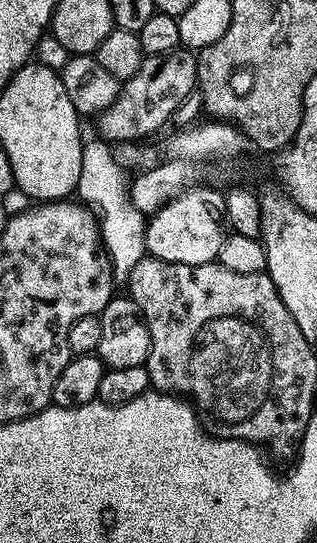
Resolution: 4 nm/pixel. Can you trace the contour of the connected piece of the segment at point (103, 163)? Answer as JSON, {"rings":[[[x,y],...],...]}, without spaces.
{"rings":[[[86,138],[82,142],[83,160],[76,196],[82,204],[101,211],[99,230],[102,248],[106,253],[114,278],[125,281],[128,280],[135,264],[141,261],[146,254],[145,226],[147,219],[129,200],[129,179],[126,170],[119,168],[115,163],[112,146],[102,138],[94,138]]]}

